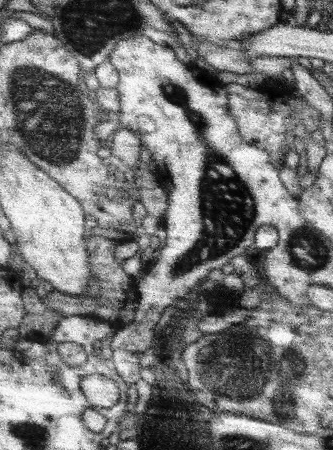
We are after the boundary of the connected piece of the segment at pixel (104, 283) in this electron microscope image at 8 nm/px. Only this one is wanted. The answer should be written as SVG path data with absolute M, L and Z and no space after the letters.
M91 234L88 239L88 250L90 253L90 270L93 276L90 280L96 279L100 290L96 296L91 294L89 286L79 296L69 296L61 293L57 288L44 297L44 302L47 308L59 312L61 316L89 316L96 317L105 322L109 322L118 332L127 325L131 325L136 319L136 309L140 294L137 286L137 279L127 275L123 271L123 265L116 260L116 247L118 243L109 240L107 236L95 236Z

